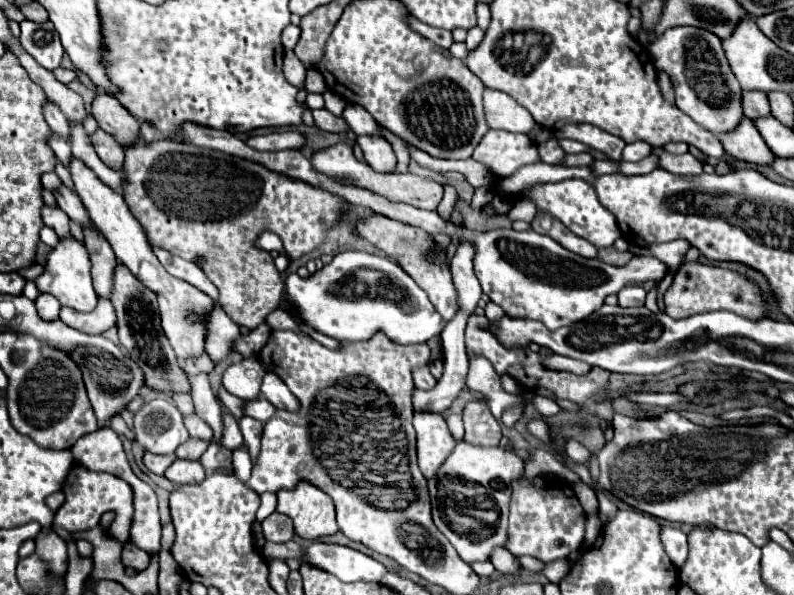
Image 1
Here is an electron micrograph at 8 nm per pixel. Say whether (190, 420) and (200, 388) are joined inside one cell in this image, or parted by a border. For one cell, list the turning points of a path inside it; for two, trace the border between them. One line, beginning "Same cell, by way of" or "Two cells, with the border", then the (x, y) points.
Two cells, with the border (193, 411), (199, 417), (201, 417), (203, 421), (206, 421), (211, 426), (211, 429), (214, 433), (213, 440)

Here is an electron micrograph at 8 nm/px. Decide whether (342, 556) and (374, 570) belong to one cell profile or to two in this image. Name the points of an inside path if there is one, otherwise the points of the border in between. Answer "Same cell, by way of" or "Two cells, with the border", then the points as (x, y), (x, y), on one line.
Same cell, by way of (354, 572)

